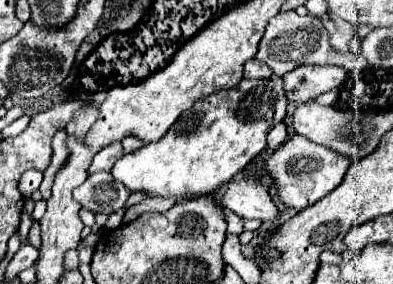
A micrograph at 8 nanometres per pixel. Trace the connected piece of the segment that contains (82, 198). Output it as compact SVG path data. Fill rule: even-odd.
M94 172L90 178L74 190L74 200L90 212L112 214L126 204L130 190L122 182L114 180L110 172Z

